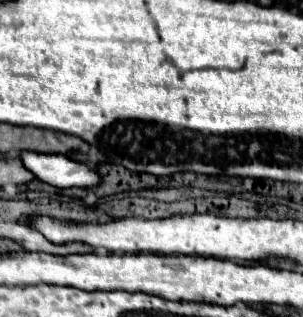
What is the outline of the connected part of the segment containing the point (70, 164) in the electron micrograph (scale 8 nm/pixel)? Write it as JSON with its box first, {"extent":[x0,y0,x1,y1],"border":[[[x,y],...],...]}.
{"extent":[20,151,100,187],"border":[[[24,151],[20,159],[36,179],[50,183],[54,187],[96,187],[100,185],[100,173],[96,167],[80,165],[78,161],[68,161],[60,155],[42,155]]]}

